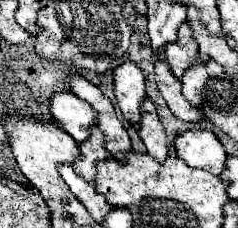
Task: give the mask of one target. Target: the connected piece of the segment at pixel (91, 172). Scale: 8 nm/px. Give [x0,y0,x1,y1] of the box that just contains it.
[73,127,111,183]

